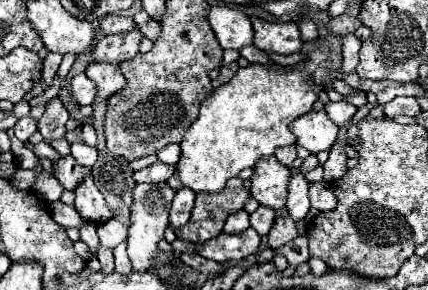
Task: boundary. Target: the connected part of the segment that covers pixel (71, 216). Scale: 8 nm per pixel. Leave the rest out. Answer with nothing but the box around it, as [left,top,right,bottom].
[51,200,85,230]

